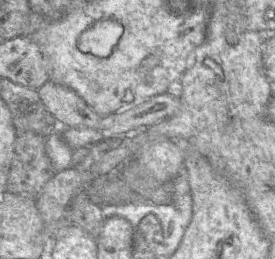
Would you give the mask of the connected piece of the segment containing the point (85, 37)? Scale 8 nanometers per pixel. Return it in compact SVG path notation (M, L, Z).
M103 20L95 23L78 38L78 49L83 53L107 58L123 35L123 26L114 20Z

